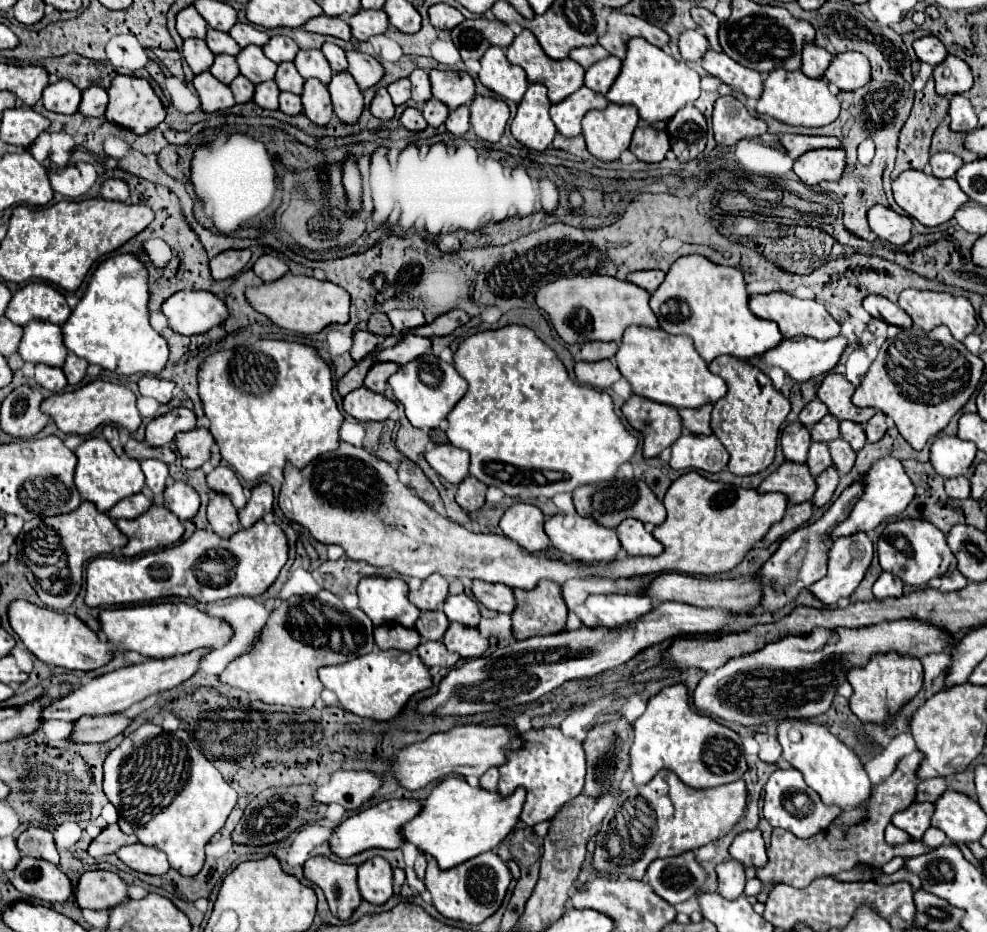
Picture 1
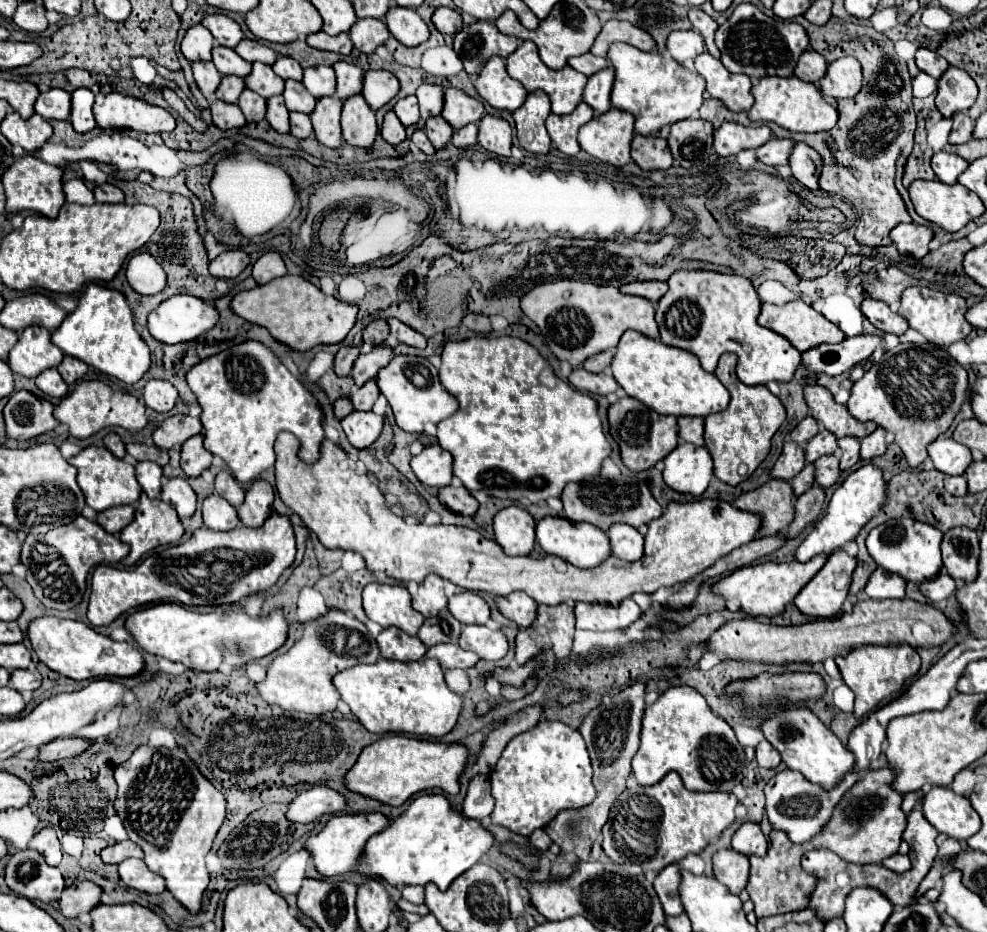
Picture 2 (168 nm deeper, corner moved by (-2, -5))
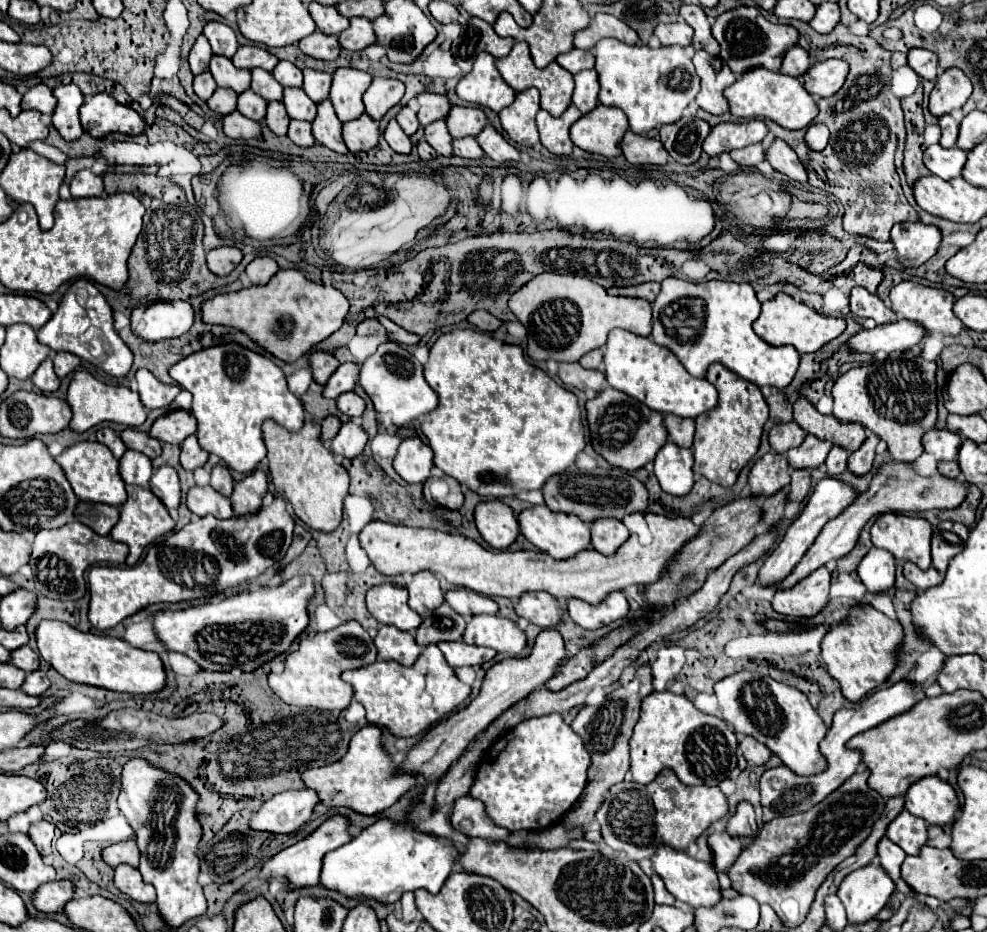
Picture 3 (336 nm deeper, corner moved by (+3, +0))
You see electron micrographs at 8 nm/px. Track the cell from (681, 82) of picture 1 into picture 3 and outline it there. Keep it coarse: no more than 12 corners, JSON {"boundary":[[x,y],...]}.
{"boundary":[[605,38],[599,102],[635,134],[677,122],[699,92],[691,58]]}

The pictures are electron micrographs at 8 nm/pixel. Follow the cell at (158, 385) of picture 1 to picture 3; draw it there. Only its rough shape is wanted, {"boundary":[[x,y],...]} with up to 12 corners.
{"boundary":[[137,370],[139,396],[147,410],[163,408],[181,390],[159,382],[149,370]]}

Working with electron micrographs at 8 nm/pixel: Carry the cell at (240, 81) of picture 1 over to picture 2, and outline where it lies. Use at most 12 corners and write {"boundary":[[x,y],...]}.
{"boundary":[[250,89],[242,91],[238,107],[248,121],[266,117],[266,99]]}

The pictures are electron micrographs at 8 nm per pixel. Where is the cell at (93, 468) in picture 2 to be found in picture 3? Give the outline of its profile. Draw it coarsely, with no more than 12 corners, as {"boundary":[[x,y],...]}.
{"boundary":[[77,442],[55,460],[79,500],[127,500],[119,460],[101,442]]}

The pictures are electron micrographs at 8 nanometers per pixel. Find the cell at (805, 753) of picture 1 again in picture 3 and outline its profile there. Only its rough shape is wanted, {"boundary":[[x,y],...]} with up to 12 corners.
{"boundary":[[755,672],[715,684],[725,722],[795,774],[827,768],[803,692]]}

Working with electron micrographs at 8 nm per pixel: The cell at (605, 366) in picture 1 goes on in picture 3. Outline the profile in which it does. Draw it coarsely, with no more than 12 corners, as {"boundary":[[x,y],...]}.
{"boundary":[[579,362],[559,364],[563,384],[601,390],[605,374]]}

